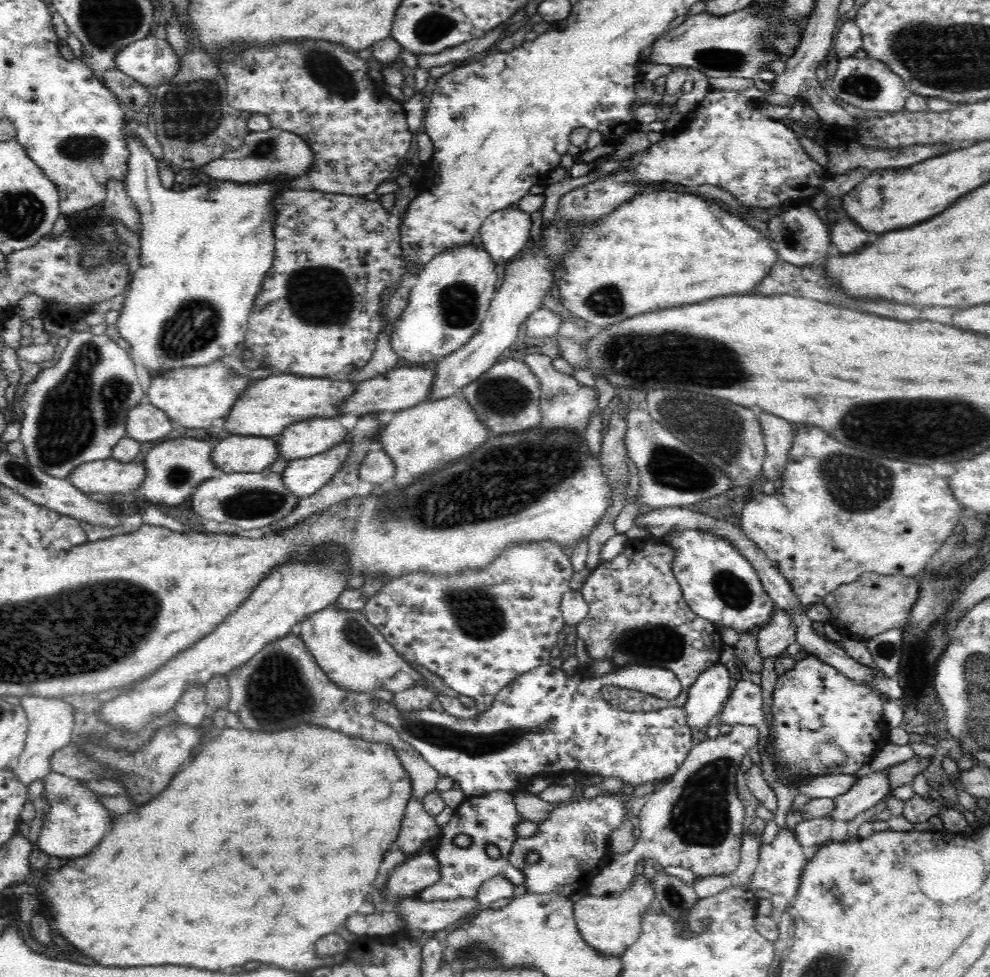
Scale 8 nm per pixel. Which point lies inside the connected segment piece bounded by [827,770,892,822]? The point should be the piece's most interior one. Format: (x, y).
(868, 791)

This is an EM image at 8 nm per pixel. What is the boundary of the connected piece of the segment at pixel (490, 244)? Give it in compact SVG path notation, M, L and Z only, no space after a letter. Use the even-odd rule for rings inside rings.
M512 206L492 212L480 228L483 249L495 264L508 261L530 246L532 218L530 214Z

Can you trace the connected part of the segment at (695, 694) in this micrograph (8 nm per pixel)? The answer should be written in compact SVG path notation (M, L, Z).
M715 664L702 672L695 684L690 686L683 708L686 711L686 725L690 728L702 728L720 715L720 710L730 696L730 682L734 666Z

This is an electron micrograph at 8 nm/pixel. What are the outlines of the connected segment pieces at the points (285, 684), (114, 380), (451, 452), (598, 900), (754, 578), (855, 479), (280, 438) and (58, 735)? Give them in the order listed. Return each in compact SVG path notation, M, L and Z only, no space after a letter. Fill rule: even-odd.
M298 630L284 639L273 641L247 664L228 674L227 680L230 689L228 708L238 716L243 728L256 732L280 732L296 728L304 722L314 722L314 726L332 728L368 742L386 742L395 750L402 768L410 775L412 790L398 836L388 845L390 851L402 851L412 856L422 848L425 840L432 840L440 834L441 828L435 818L423 809L422 799L432 790L441 793L436 786L442 776L412 745L400 738L396 729L375 718L377 703L372 699L372 693L349 692L328 680L303 644Z
M42 316L44 331L68 338L58 362L44 368L38 376L25 386L21 399L24 417L21 422L19 440L24 445L26 460L50 476L68 479L80 464L112 457L113 448L126 434L126 416L138 406L142 388L134 372L130 353L114 343L106 333L94 335L89 331L74 331L69 326L60 326L52 318Z
M454 394L395 411L387 416L386 425L380 430L379 436L379 447L384 449L396 465L396 472L390 483L393 487L403 489L412 484L420 474L442 468L452 460L474 452L474 448L486 442L488 430L468 401L461 400Z
M639 870L628 888L616 896L590 896L582 893L573 903L573 915L582 938L601 954L622 956L626 949L638 940L642 930L643 914L654 900L652 883Z
M687 528L672 531L662 536L661 541L673 548L673 575L681 586L685 603L700 618L737 632L762 627L770 620L776 608L773 600L752 563L728 539L710 531Z
M806 426L800 428L798 434L794 436L792 448L788 452L788 464L782 474L782 486L779 490L774 490L772 495L762 494L758 498L752 498L742 511L741 529L758 548L766 553L766 557L776 564L776 568L790 581L790 586L798 595L802 607L806 609L809 604L822 603L824 597L832 590L836 590L840 585L855 581L865 572L876 572L880 575L904 575L910 577L920 577L920 573L926 568L928 560L942 548L942 545L957 532L962 523L962 517L967 515L961 510L961 504L952 496L949 480L944 480L932 472L932 468L926 466L916 466L910 462L892 460L886 457L876 456L862 452L857 448L850 448L848 445L831 438L827 432L818 427Z
M316 417L290 424L275 438L279 456L294 460L322 454L344 443L349 432L338 418Z
M24 696L20 704L29 721L26 746L18 757L16 767L12 769L20 783L28 787L32 782L44 779L51 774L50 757L63 746L71 744L71 734L74 726L72 706L58 698L40 698L40 696Z

